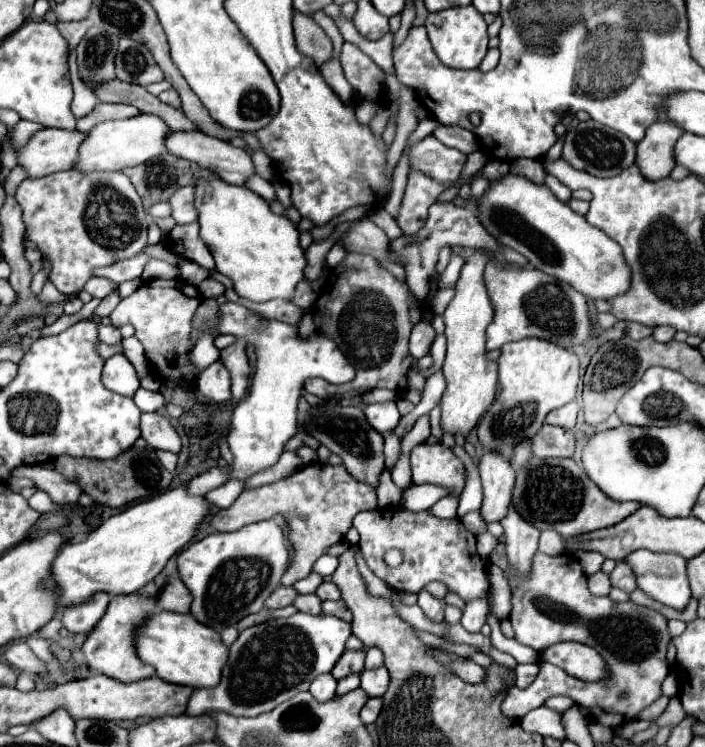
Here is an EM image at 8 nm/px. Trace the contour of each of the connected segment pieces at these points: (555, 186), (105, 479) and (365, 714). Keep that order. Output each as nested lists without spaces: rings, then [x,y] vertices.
[[[546,175],[546,185],[554,191],[554,195],[560,199],[560,201],[568,201],[570,197],[572,197],[572,191],[566,187],[566,185],[562,185],[554,175]]]
[[[130,447],[116,459],[72,459],[70,455],[60,455],[60,459],[52,461],[52,465],[60,475],[72,479],[72,483],[78,483],[80,489],[88,493],[98,505],[108,505],[116,509],[136,499],[154,497],[166,491],[172,481],[172,475],[164,469],[156,453],[140,447]]]
[[[378,697],[378,699],[368,699],[368,703],[364,705],[364,709],[362,709],[362,713],[360,713],[362,721],[364,721],[366,725],[374,723],[374,721],[378,719],[378,715],[380,715],[380,709],[382,709],[382,699],[380,699],[380,697]]]

